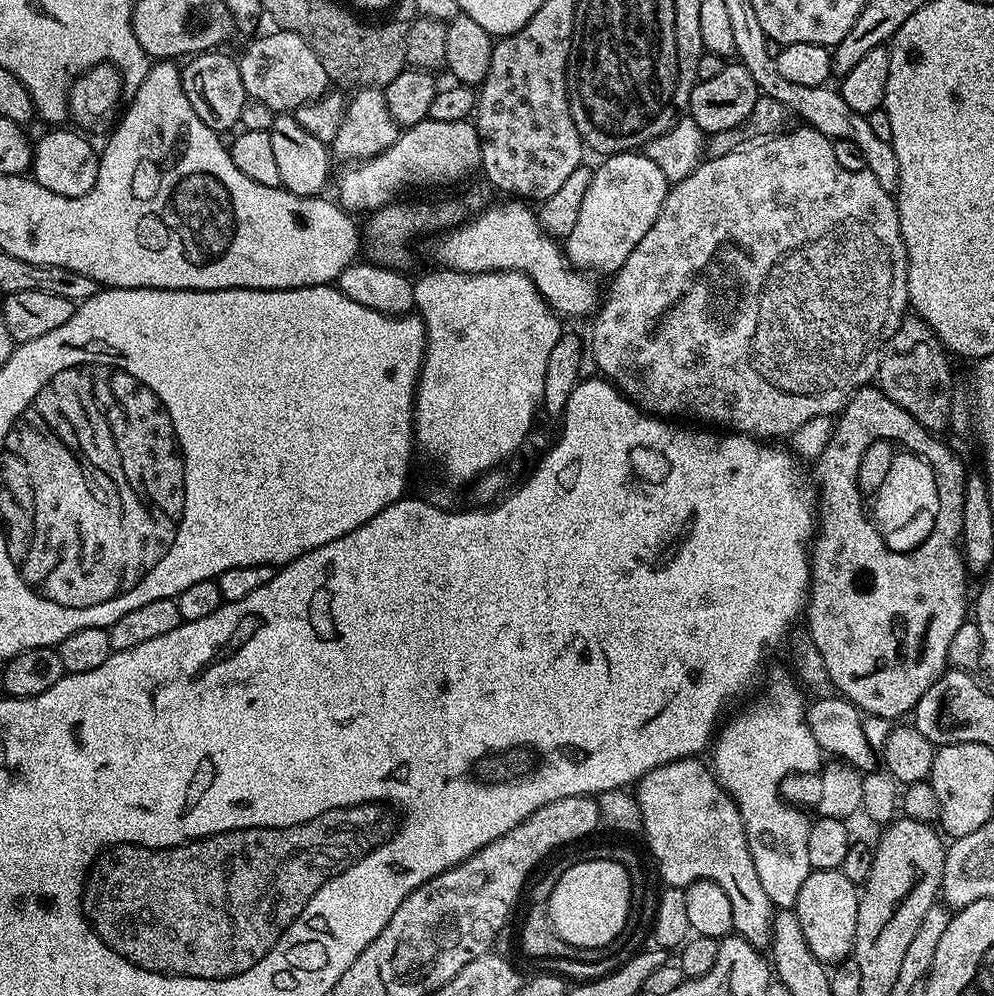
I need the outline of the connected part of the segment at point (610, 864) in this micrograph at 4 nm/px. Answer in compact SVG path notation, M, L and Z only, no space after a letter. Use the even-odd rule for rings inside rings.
M577 859L556 880L552 893L546 899L548 921L552 928L570 946L576 947L606 947L612 945L620 933L628 926L628 911L631 909L631 879L624 866L612 860L584 860Z

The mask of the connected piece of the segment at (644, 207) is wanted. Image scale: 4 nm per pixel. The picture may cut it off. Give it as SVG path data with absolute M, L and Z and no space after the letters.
M620 150L601 159L592 173L590 186L586 186L578 222L562 244L569 264L589 274L616 273L630 258L634 246L646 238L646 230L654 226L669 187L666 174L639 151Z

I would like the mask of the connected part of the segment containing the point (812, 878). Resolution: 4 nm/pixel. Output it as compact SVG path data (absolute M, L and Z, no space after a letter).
M813 870L806 878L806 882L802 882L802 890L798 890L794 911L802 926L802 934L806 934L810 950L819 960L823 960L825 965L832 966L841 960L849 959L856 937L859 905L860 892L857 884L850 882L850 878L846 878L838 870Z

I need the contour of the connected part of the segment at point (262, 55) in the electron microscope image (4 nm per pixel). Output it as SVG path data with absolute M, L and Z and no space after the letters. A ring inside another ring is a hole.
M275 30L260 36L244 53L239 53L238 63L242 86L250 100L257 100L277 114L295 113L298 106L318 100L329 91L330 81L318 54L298 34Z

